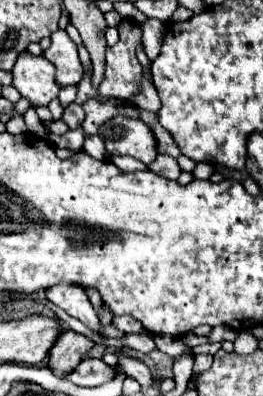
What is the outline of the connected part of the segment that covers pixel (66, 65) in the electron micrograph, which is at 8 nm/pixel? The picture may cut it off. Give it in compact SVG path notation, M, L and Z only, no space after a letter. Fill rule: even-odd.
M64 30L52 34L52 46L44 52L44 58L56 66L56 84L60 88L80 82L84 68L78 58L78 48Z

